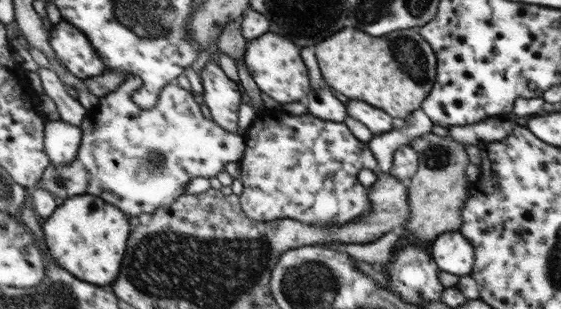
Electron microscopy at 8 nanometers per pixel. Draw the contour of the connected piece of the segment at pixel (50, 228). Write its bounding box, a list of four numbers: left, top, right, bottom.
[41,195,131,285]

